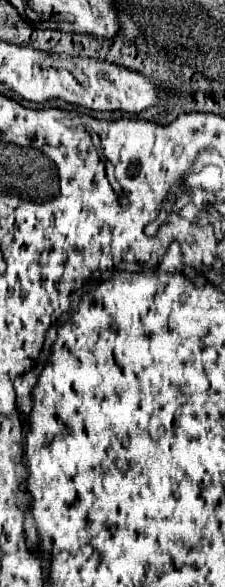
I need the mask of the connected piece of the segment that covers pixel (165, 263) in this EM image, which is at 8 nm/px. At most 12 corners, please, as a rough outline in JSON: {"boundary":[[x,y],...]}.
{"boundary":[[178,242],[168,247],[158,273],[180,271],[182,251]]}

